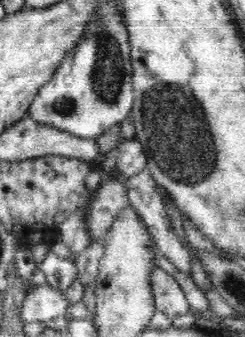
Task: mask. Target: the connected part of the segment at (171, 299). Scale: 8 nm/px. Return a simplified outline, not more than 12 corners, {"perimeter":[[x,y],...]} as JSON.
{"perimeter":[[155,265],[150,282],[155,310],[172,319],[192,312],[171,274]]}

